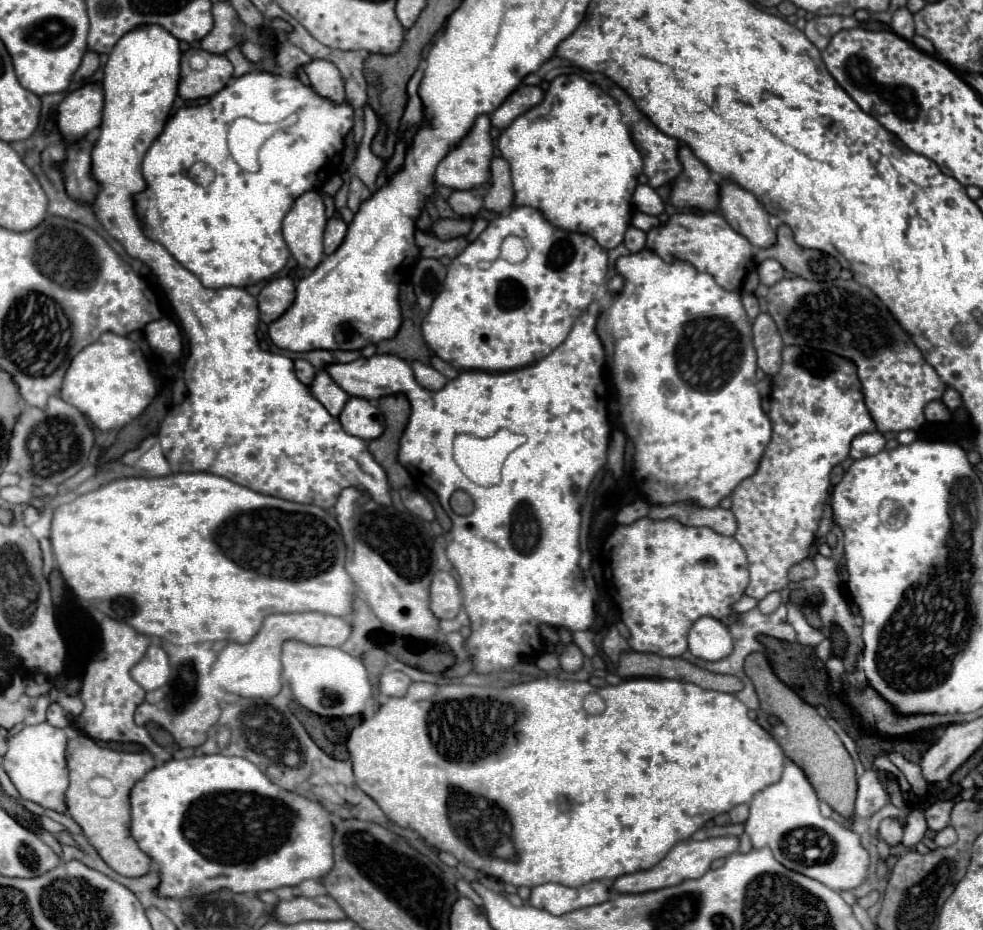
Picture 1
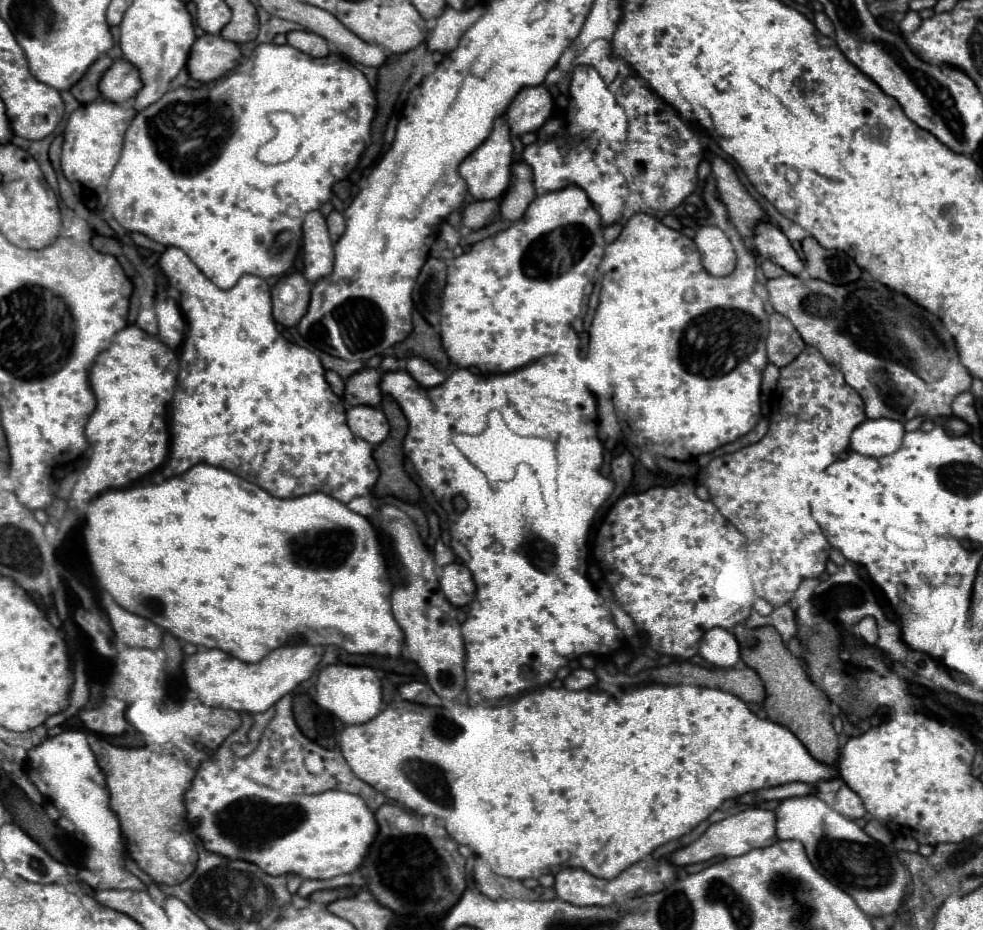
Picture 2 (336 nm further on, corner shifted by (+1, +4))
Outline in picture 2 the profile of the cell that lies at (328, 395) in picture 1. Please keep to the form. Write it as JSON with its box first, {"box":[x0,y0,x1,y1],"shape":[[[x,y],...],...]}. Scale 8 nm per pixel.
{"box":[345,369,381,407],"shape":[[[361,369],[345,381],[345,401],[349,405],[369,405],[379,407],[381,403],[381,371]]]}

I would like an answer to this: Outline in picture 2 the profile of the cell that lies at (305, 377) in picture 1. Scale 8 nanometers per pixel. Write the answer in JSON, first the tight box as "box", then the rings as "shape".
{"box":[327,371,345,397],"shape":[[[327,371],[327,381],[329,381],[329,385],[331,385],[331,389],[339,395],[339,397],[343,397],[343,391],[345,391],[345,381],[335,373],[335,371]]]}

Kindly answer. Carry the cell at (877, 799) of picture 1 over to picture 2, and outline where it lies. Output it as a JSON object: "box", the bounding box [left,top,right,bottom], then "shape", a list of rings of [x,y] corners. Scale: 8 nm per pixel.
{"box":[833,785,865,819],"shape":[[[841,785],[833,809],[849,819],[861,819],[865,815],[865,807],[855,791],[851,791],[847,785]]]}

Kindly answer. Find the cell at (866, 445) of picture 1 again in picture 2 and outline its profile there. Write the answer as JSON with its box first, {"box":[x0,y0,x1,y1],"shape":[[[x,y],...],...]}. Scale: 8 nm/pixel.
{"box":[851,419,905,457],"shape":[[[867,419],[853,431],[851,449],[869,457],[885,457],[901,447],[903,435],[905,427],[899,421]]]}

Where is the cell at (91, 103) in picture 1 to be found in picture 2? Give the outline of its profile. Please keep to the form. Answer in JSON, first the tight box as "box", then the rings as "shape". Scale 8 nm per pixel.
{"box":[99,59,143,103],"shape":[[[125,59],[115,61],[113,67],[103,75],[99,83],[101,95],[115,103],[129,103],[131,99],[135,99],[141,87],[143,83],[141,83],[137,67]]]}

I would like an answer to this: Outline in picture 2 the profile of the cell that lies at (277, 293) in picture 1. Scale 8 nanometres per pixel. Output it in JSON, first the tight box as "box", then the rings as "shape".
{"box":[272,273,311,327],"shape":[[[302,273],[282,276],[272,288],[272,313],[283,327],[295,327],[307,313],[311,297],[311,285]]]}

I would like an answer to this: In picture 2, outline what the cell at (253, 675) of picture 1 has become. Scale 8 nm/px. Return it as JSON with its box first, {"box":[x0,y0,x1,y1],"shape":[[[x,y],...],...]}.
{"box":[183,645,323,713],"shape":[[[291,645],[271,651],[259,663],[243,663],[219,649],[201,649],[187,655],[183,661],[183,675],[187,687],[197,693],[199,701],[209,707],[233,709],[239,713],[263,713],[273,707],[283,695],[291,693],[299,683],[307,681],[319,665],[323,647]]]}

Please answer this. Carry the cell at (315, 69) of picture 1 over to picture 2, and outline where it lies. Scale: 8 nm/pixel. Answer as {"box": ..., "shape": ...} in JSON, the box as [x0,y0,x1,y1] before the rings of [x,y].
{"box":[287,31,329,57],"shape":[[[293,31],[293,33],[287,33],[287,41],[289,41],[289,45],[301,49],[303,53],[307,53],[311,57],[327,57],[329,55],[329,43],[317,33]]]}

